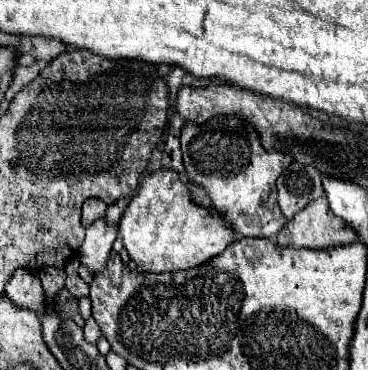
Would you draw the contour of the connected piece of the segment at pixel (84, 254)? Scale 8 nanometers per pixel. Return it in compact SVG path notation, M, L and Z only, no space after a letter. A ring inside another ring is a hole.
M104 217L94 219L92 225L86 229L86 239L78 249L78 259L90 269L90 273L98 273L106 265L116 235L118 225L108 225Z

